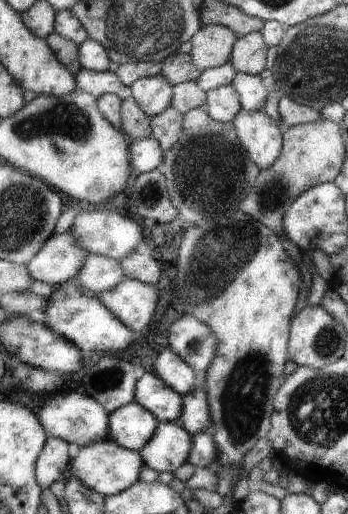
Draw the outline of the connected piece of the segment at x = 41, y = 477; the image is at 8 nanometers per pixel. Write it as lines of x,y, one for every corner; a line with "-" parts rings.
48,438
36,461
36,480
41,489
49,488
60,480
70,467
69,442
61,438

